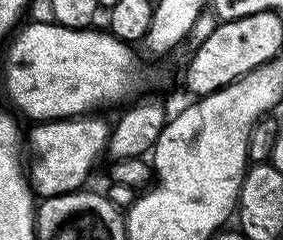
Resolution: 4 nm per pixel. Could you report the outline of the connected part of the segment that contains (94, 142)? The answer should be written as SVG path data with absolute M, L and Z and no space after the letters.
M98 116L60 118L37 123L30 134L30 158L28 154L28 181L30 189L39 199L71 194L87 185L86 177L98 157L107 153L111 135L111 123Z

